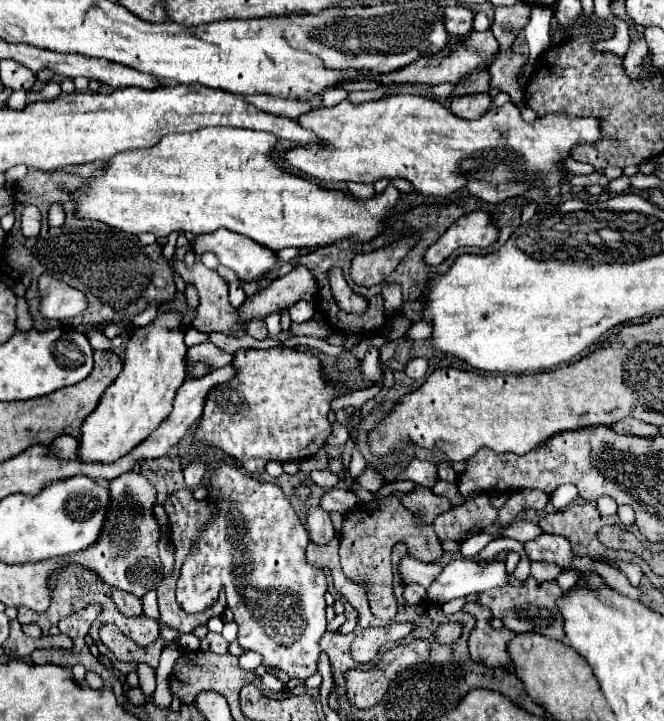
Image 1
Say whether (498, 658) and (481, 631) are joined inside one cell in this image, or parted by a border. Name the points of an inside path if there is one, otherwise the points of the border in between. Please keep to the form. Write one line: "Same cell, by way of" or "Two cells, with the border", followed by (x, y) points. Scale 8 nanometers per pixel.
Same cell, by way of (488, 644)

